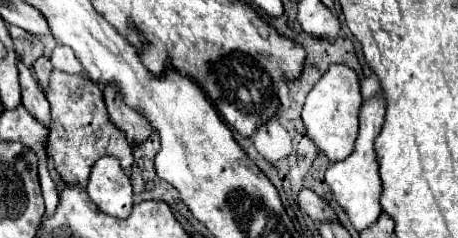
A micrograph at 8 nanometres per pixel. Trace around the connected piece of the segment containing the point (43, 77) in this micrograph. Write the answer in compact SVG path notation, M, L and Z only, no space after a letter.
M41 57L37 63L35 63L35 75L37 75L37 81L39 85L47 91L49 89L49 75L53 71L53 65L47 57Z

